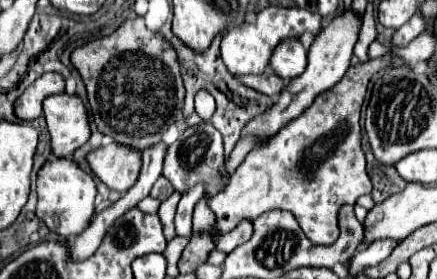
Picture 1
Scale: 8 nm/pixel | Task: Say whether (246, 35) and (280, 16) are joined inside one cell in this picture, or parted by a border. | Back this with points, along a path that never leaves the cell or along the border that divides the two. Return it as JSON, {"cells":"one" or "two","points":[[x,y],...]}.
{"cells":"one","points":[[264,29]]}

